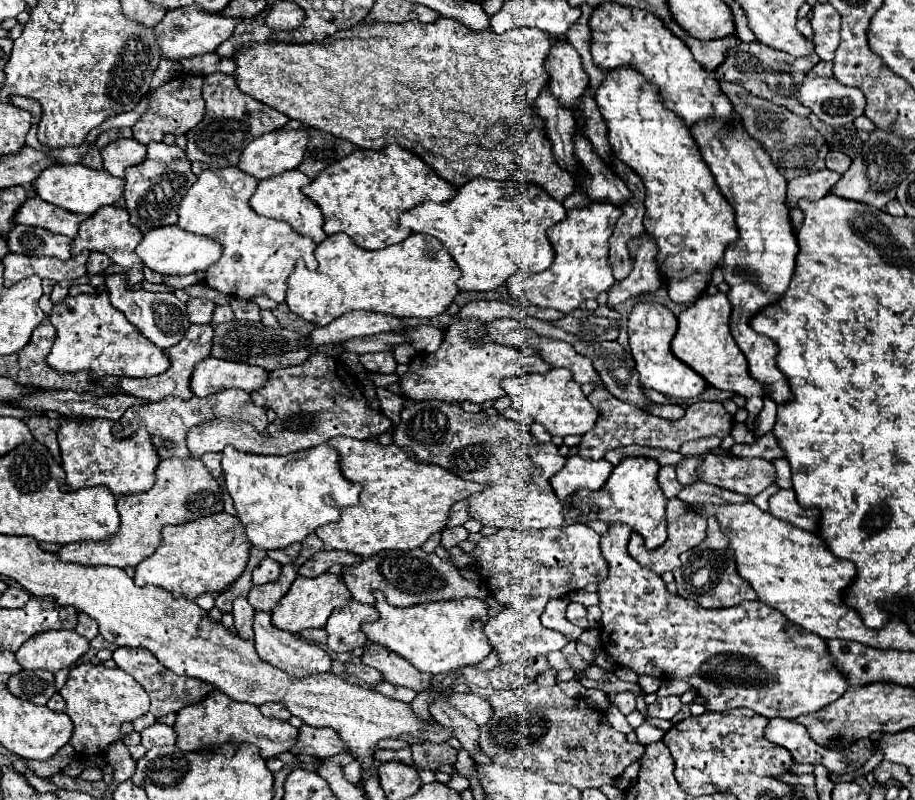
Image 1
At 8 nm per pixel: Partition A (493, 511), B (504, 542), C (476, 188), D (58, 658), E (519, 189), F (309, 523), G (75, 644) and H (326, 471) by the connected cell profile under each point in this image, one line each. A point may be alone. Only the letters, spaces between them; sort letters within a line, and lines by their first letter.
A
B
C E
D G
F H

